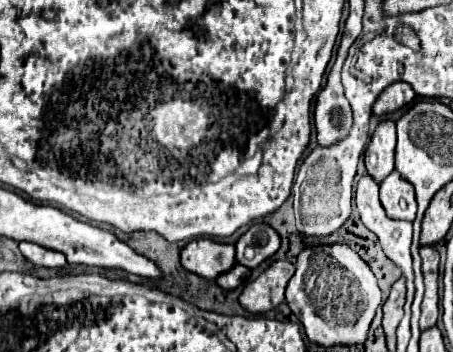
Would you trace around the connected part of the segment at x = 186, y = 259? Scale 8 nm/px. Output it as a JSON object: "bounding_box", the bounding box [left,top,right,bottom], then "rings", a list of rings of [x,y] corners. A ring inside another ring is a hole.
{"bounding_box":[182,239,236,279],"rings":[[[198,239],[182,249],[182,267],[204,277],[216,279],[236,265],[234,245],[216,243],[212,239]]]}

